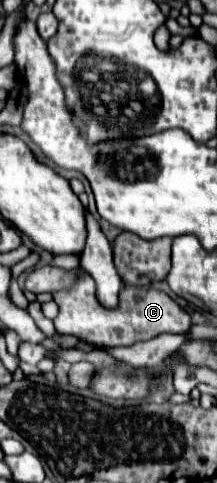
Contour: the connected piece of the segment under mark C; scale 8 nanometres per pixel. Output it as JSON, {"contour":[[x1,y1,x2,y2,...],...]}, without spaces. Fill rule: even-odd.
{"contour":[[82,273,72,287,52,293,58,303,58,315,54,327,62,335,74,335,86,343,102,347,134,345,136,341,148,341,160,333,186,333,190,329,190,315,164,291,152,287,124,287,120,291,120,307,104,309,96,301,96,285,88,273]]}

